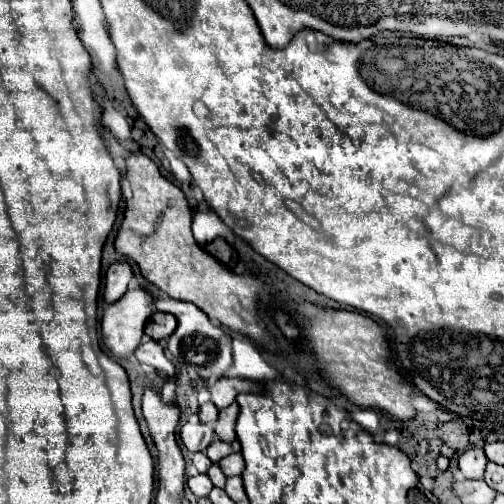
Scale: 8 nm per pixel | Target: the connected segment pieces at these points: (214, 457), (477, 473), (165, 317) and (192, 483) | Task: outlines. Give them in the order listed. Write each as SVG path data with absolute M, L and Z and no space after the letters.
M215 440L209 448L207 448L207 456L211 462L219 462L221 458L233 454L233 452L239 452L239 442L223 442L223 440Z
M469 448L459 456L459 470L467 480L481 480L487 464L487 456L481 448Z
M153 312L151 318L145 324L145 334L153 340L163 340L169 338L173 334L173 330L177 328L177 320L171 314L165 312Z
M197 474L197 476L193 476L193 478L187 478L187 486L189 486L189 490L191 490L197 498L209 496L209 492L211 492L211 488L213 488L213 484L211 484L211 480L209 480L207 474Z

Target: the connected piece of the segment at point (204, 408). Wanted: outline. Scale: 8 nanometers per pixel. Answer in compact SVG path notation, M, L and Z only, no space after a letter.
M205 402L205 404L199 406L199 420L203 424L215 424L217 422L217 412L219 410L215 408L213 402Z

